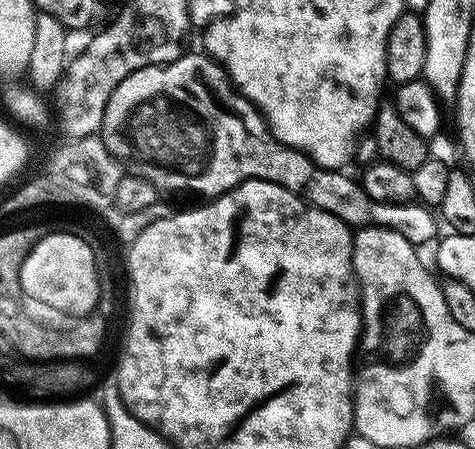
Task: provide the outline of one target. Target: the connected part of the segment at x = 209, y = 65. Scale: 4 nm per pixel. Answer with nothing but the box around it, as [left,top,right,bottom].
[102,52,437,246]

